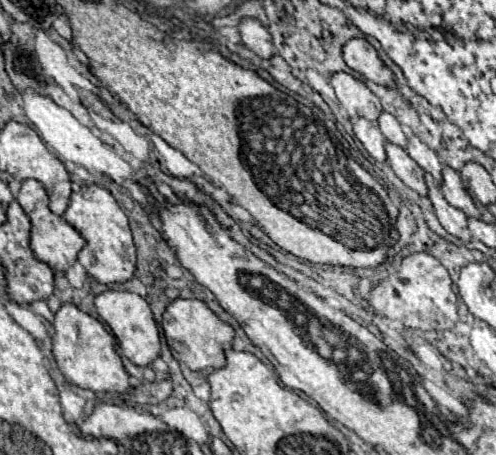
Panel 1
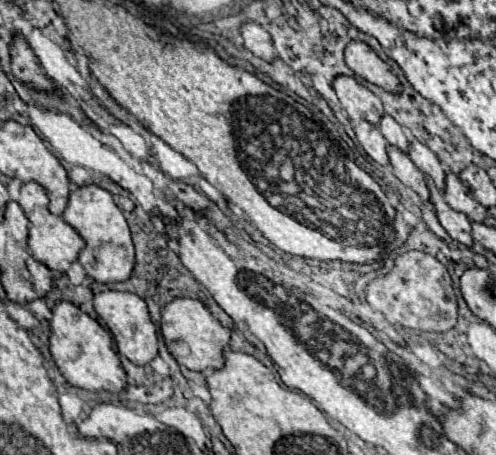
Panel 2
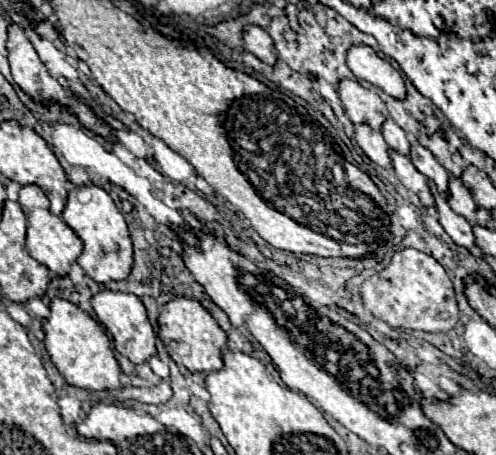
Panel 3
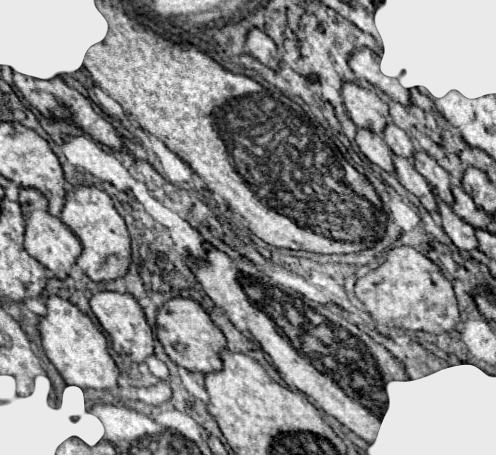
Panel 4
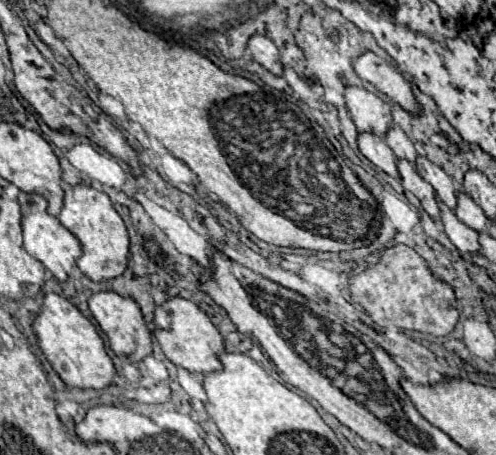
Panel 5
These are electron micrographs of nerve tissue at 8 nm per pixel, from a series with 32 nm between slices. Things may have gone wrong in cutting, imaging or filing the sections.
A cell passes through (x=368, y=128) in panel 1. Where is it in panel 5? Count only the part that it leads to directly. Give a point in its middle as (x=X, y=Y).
(x=379, y=154)

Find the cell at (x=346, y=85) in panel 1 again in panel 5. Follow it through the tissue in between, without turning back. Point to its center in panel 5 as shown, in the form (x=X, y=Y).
(x=371, y=115)

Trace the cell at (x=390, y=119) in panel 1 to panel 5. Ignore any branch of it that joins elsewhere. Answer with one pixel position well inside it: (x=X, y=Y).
(x=400, y=143)

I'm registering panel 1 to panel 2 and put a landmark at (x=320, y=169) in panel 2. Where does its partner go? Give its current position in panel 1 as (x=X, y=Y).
(x=320, y=169)

